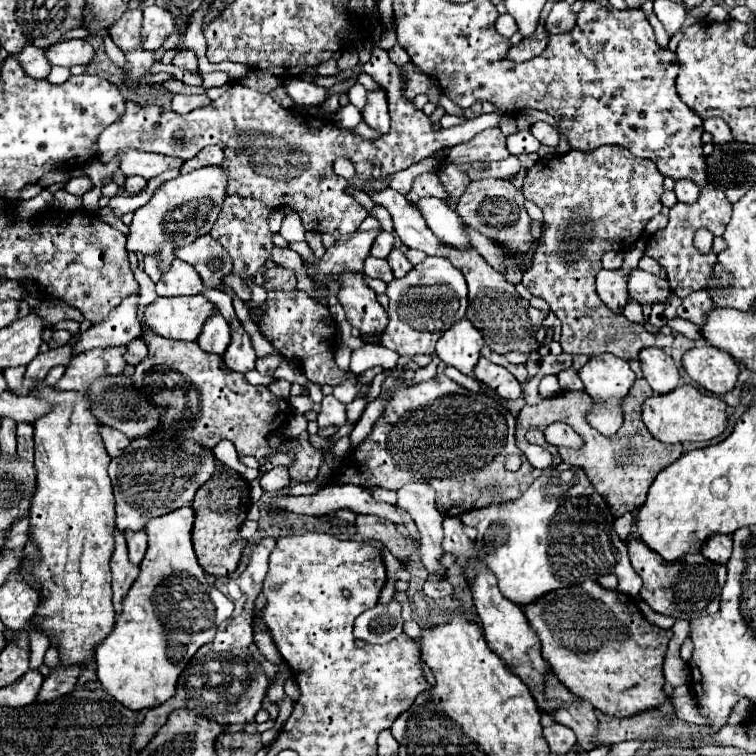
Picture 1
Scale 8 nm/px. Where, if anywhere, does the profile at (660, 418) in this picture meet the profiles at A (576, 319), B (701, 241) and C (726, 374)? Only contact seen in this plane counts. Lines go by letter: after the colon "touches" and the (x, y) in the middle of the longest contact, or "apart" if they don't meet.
A: apart
B: apart
C: touches (705, 391)

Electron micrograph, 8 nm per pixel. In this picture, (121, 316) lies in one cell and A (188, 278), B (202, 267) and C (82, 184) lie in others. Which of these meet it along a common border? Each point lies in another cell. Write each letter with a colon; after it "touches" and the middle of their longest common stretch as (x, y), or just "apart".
A: apart
B: apart
C: apart

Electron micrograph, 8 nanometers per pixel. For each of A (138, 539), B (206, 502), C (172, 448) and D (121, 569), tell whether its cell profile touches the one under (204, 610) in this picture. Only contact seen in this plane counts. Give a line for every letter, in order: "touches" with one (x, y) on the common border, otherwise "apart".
A: touches (146, 547)
B: touches (192, 544)
C: touches (165, 514)
D: touches (128, 591)

